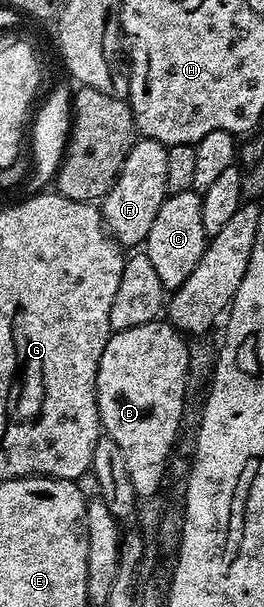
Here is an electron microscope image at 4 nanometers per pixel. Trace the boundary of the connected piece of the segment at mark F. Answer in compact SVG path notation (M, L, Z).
M136 138L110 193L101 200L103 226L107 228L111 238L124 248L131 249L134 243L142 244L146 240L153 225L153 217L157 217L157 209L161 209L163 200L168 196L165 185L166 156L167 147L156 139Z

